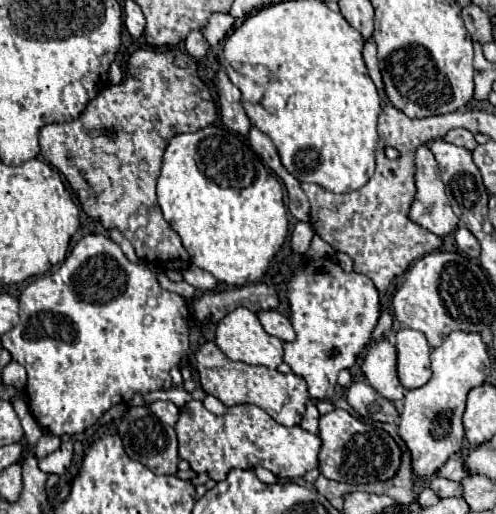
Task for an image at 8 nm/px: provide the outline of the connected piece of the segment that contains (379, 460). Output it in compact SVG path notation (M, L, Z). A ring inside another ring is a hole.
M333 409L319 419L319 437L323 441L319 453L319 469L327 479L343 483L373 483L389 481L397 475L401 465L401 449L387 431L379 431L343 409Z

